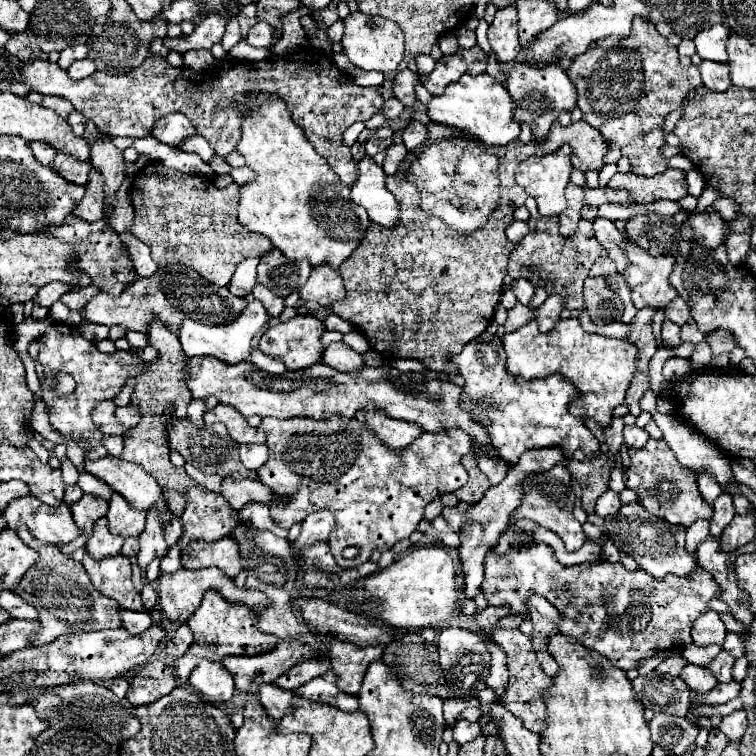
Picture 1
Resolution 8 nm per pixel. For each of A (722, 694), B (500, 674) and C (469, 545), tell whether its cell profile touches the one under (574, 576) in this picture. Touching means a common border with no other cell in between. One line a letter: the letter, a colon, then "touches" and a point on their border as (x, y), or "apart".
A: apart
B: apart
C: touches (483, 569)

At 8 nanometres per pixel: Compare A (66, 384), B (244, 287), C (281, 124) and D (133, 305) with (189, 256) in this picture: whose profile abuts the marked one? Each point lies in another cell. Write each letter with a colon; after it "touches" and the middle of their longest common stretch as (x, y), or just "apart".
A: apart
B: touches (238, 263)
C: touches (246, 227)
D: touches (194, 271)

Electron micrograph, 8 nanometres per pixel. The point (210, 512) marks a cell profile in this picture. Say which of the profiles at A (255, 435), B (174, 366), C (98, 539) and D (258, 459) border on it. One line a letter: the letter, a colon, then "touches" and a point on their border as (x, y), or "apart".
A: apart
B: touches (184, 500)
C: apart
D: apart

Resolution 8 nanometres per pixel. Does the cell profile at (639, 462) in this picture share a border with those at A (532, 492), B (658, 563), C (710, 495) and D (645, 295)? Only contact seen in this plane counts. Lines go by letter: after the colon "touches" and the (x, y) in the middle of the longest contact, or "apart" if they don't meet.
A: apart
B: touches (659, 517)
C: touches (702, 496)
D: apart

